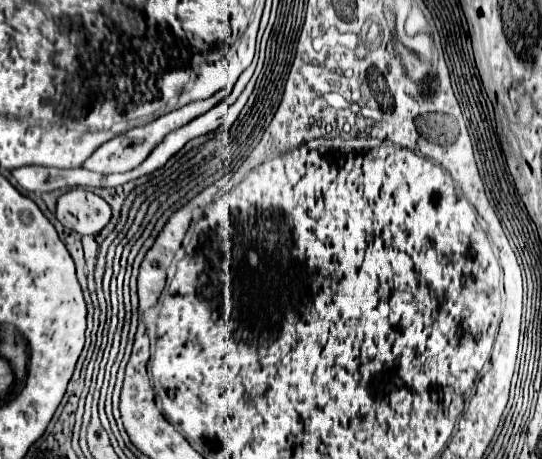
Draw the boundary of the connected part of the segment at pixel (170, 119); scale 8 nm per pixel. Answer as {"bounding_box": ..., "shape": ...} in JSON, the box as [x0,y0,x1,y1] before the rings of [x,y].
{"bounding_box":[83,89,231,175],"shape":[[[221,89],[219,93],[211,95],[209,99],[193,101],[193,103],[189,103],[189,105],[185,105],[185,107],[179,107],[179,109],[175,109],[175,111],[171,111],[171,113],[159,117],[159,119],[155,119],[155,121],[149,123],[149,125],[129,129],[127,133],[123,133],[123,135],[119,135],[119,137],[115,137],[115,139],[111,139],[111,141],[107,141],[103,147],[99,147],[99,149],[97,149],[97,151],[95,151],[85,163],[83,163],[83,167],[85,167],[85,169],[91,169],[91,171],[97,171],[97,173],[103,173],[103,175],[123,173],[123,171],[135,169],[139,163],[145,161],[145,157],[153,151],[153,147],[159,145],[159,143],[163,141],[163,137],[165,137],[171,129],[177,129],[177,127],[189,123],[191,119],[195,119],[195,117],[207,113],[211,107],[215,107],[217,103],[221,103],[229,93],[231,93],[231,89]]]}

